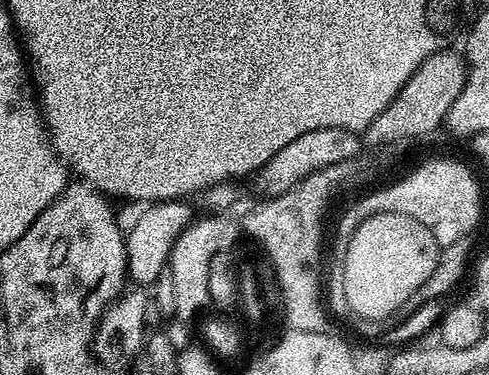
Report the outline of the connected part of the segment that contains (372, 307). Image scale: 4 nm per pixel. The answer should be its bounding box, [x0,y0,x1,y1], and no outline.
[343,213,440,320]

